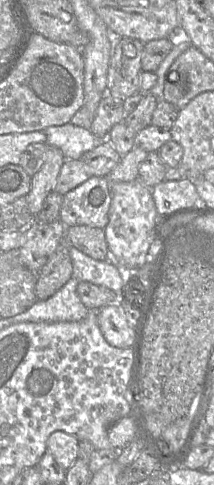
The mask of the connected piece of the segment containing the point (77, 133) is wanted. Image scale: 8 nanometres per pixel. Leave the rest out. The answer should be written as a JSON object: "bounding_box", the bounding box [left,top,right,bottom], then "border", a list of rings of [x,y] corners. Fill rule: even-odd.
{"bounding_box":[42,122,99,160],"border":[[[70,122],[50,126],[42,130],[46,135],[46,144],[61,150],[65,160],[81,159],[85,152],[93,150],[99,142],[87,128]]]}

